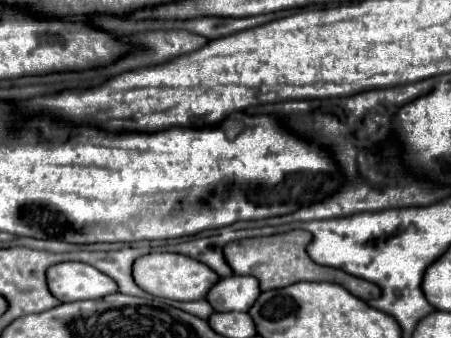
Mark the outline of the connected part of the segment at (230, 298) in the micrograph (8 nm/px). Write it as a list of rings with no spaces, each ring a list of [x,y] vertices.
[[[225,277],[209,293],[207,301],[211,307],[225,307],[217,311],[249,311],[257,301],[261,289],[255,277]]]

